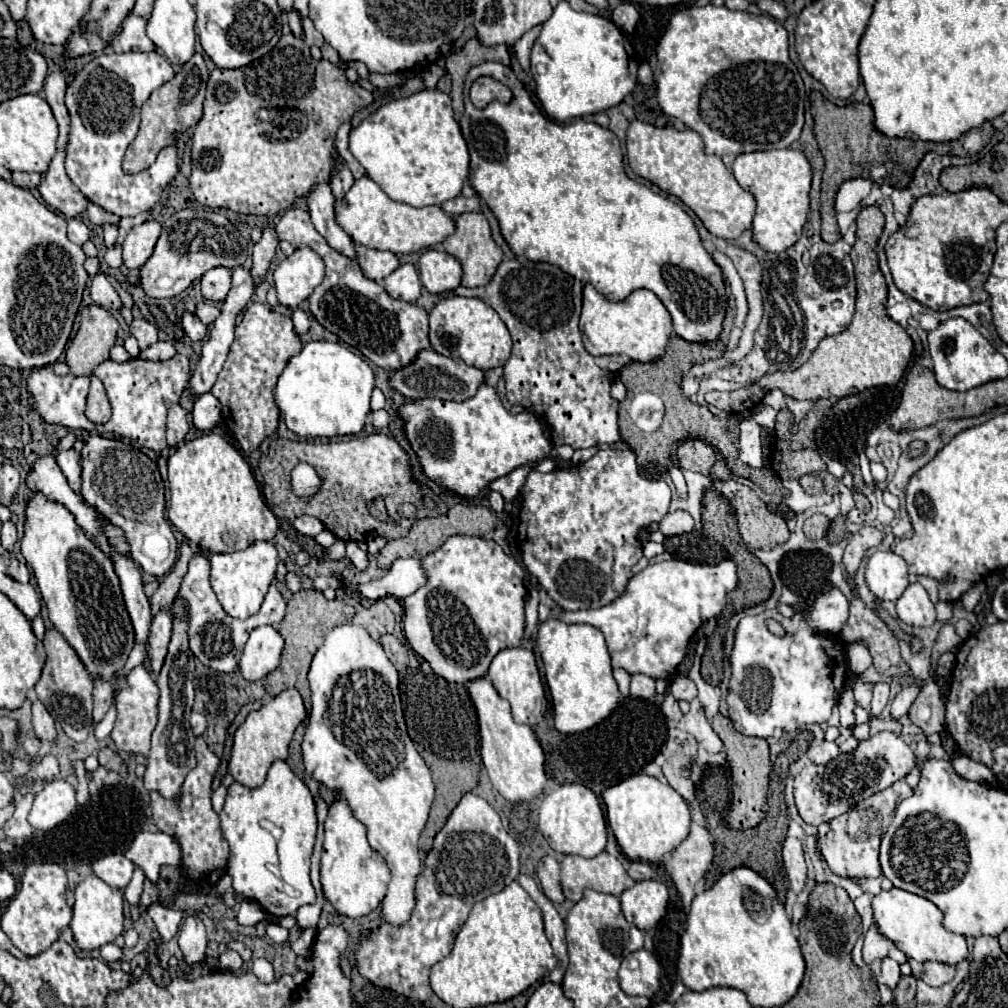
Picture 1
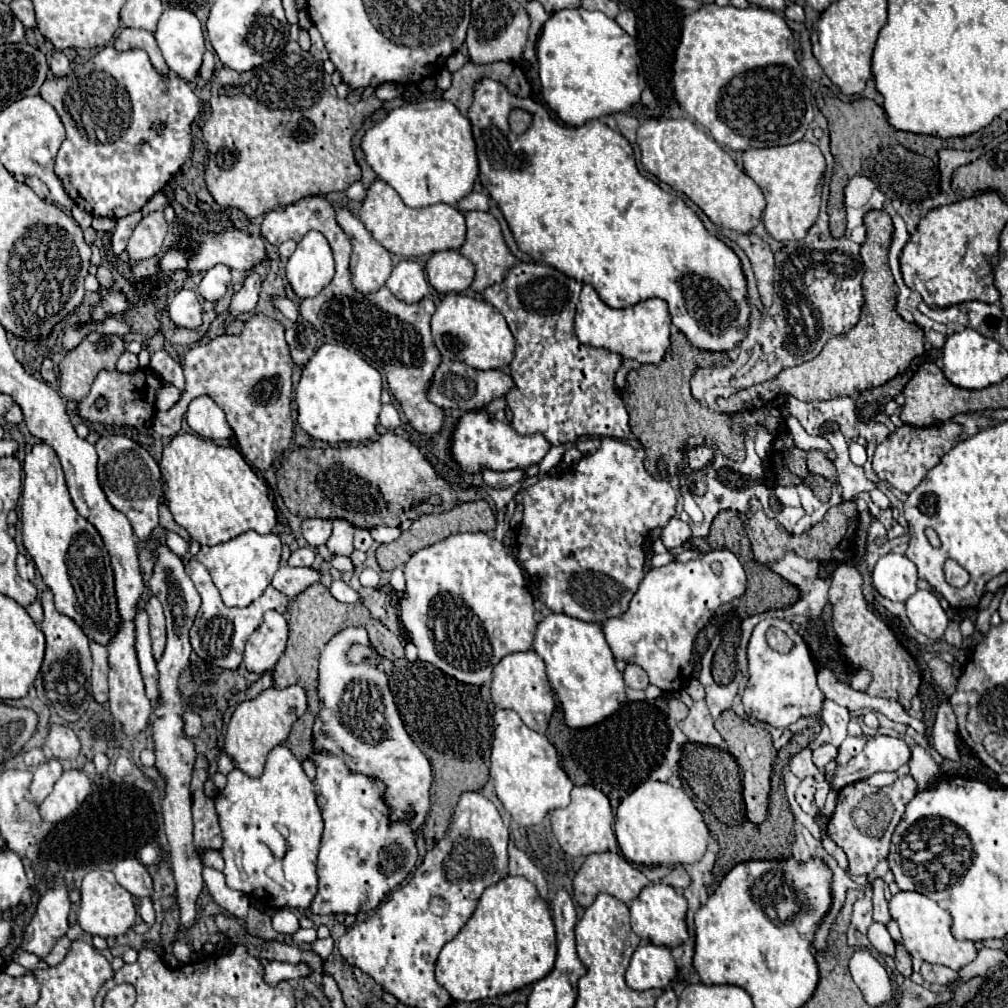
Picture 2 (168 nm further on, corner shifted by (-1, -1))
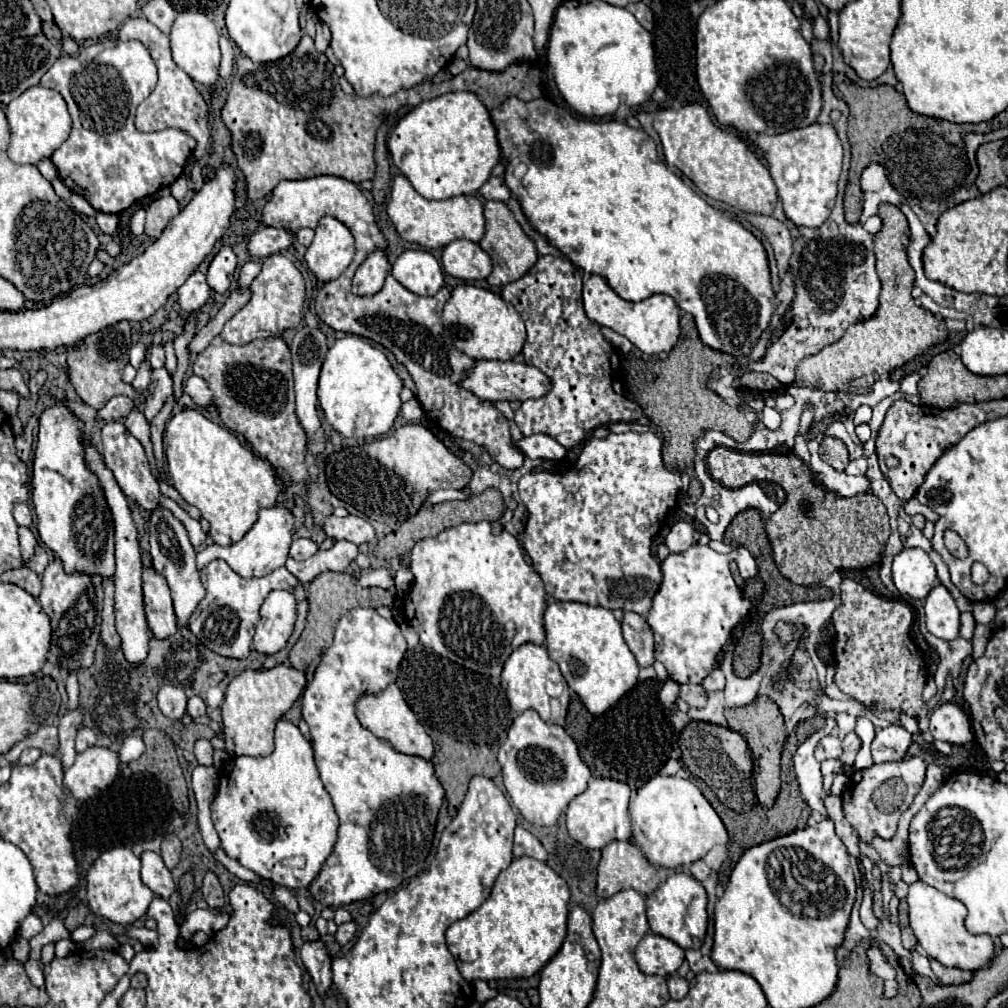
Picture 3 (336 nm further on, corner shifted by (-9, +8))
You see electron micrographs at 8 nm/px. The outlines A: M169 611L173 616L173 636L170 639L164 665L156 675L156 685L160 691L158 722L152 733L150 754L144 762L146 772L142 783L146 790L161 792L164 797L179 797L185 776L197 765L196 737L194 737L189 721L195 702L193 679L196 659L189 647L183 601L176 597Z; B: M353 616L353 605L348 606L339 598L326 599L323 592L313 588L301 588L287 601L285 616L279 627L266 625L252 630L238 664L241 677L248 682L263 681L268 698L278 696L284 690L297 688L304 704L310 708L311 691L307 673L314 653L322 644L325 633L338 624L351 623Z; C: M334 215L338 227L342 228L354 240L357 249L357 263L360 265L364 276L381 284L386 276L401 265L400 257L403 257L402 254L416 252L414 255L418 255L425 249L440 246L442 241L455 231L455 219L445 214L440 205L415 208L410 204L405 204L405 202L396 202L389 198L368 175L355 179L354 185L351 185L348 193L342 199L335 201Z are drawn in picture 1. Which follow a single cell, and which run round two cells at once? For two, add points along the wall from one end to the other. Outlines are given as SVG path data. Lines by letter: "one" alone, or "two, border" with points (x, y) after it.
A: one
B: two, border (276, 628), (284, 645), (278, 665), (263, 680)
C: two, border (355, 243), (375, 249), (392, 251), (400, 256)

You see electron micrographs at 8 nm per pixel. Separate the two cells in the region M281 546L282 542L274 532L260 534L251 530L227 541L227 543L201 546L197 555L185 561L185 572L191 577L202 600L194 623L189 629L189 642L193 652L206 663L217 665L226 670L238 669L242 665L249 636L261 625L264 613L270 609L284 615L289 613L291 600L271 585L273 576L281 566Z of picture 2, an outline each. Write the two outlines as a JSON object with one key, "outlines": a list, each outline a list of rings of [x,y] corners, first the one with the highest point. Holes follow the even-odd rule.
{"outlines":[[[[247,531],[227,543],[201,546],[191,559],[203,564],[213,578],[222,600],[227,607],[247,607],[258,599],[271,584],[273,576],[281,564],[282,542],[274,532],[260,534]]],[[[187,559],[184,568],[187,575],[191,577],[202,600],[194,623],[189,629],[189,642],[193,652],[206,663],[217,665],[226,670],[238,669],[242,665],[249,636],[261,625],[264,613],[267,610],[274,609],[281,614],[287,615],[291,600],[270,584],[265,588],[263,594],[247,607],[227,607],[215,583],[213,583],[213,578],[203,564],[199,563],[199,561]]]]}

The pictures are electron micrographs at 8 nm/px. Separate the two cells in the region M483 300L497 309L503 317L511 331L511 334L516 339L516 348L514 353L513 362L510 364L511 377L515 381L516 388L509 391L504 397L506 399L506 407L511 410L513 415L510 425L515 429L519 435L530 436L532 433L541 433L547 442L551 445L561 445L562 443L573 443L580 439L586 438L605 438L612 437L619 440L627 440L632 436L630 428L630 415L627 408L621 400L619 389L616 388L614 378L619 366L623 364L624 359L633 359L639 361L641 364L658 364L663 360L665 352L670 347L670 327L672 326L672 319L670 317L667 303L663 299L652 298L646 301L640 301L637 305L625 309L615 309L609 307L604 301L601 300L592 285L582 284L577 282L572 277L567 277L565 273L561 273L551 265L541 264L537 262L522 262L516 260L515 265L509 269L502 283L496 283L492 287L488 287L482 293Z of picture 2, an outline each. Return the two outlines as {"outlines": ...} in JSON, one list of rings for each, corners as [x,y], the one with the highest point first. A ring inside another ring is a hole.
{"outlines":[[[[516,260],[502,283],[496,283],[483,291],[483,300],[497,309],[516,339],[513,362],[510,364],[511,377],[516,388],[504,397],[506,407],[513,415],[510,425],[519,435],[530,436],[541,433],[551,445],[573,443],[586,438],[612,437],[627,440],[632,436],[630,415],[621,400],[614,378],[624,358],[604,347],[583,345],[575,335],[575,312],[582,283],[567,277],[551,265]]],[[[582,284],[579,301],[576,306],[574,324],[575,335],[577,335],[583,345],[604,347],[609,351],[613,351],[613,353],[618,353],[621,358],[637,360],[641,364],[660,363],[665,352],[668,351],[668,347],[670,347],[672,319],[667,303],[663,299],[646,299],[646,301],[640,301],[637,305],[633,305],[633,307],[615,309],[614,307],[609,307],[601,300],[592,285]]]]}

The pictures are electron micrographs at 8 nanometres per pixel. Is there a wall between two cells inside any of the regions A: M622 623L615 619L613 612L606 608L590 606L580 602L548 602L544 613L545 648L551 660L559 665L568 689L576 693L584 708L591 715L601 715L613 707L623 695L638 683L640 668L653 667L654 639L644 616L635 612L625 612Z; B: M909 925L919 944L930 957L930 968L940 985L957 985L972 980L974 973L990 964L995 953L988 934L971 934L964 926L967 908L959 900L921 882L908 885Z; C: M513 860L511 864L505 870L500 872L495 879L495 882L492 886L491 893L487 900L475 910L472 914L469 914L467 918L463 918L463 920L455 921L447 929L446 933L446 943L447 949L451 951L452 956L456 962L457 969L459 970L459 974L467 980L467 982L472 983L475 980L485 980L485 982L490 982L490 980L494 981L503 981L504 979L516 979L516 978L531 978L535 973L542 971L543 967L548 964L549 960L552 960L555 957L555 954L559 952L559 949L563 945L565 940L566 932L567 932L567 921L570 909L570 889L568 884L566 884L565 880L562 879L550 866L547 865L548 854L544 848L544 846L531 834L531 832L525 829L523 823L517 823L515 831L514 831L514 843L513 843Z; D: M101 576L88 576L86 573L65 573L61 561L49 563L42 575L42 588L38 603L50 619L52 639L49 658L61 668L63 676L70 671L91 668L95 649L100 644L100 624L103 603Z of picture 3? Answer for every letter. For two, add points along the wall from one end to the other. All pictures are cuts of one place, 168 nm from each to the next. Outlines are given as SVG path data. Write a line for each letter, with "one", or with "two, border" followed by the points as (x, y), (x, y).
A: two, border (621, 623), (622, 638), (640, 667)
B: two, border (930, 959), (934, 958), (944, 965), (960, 967), (974, 972)
C: two, border (514, 857), (526, 855), (546, 863)
D: one

